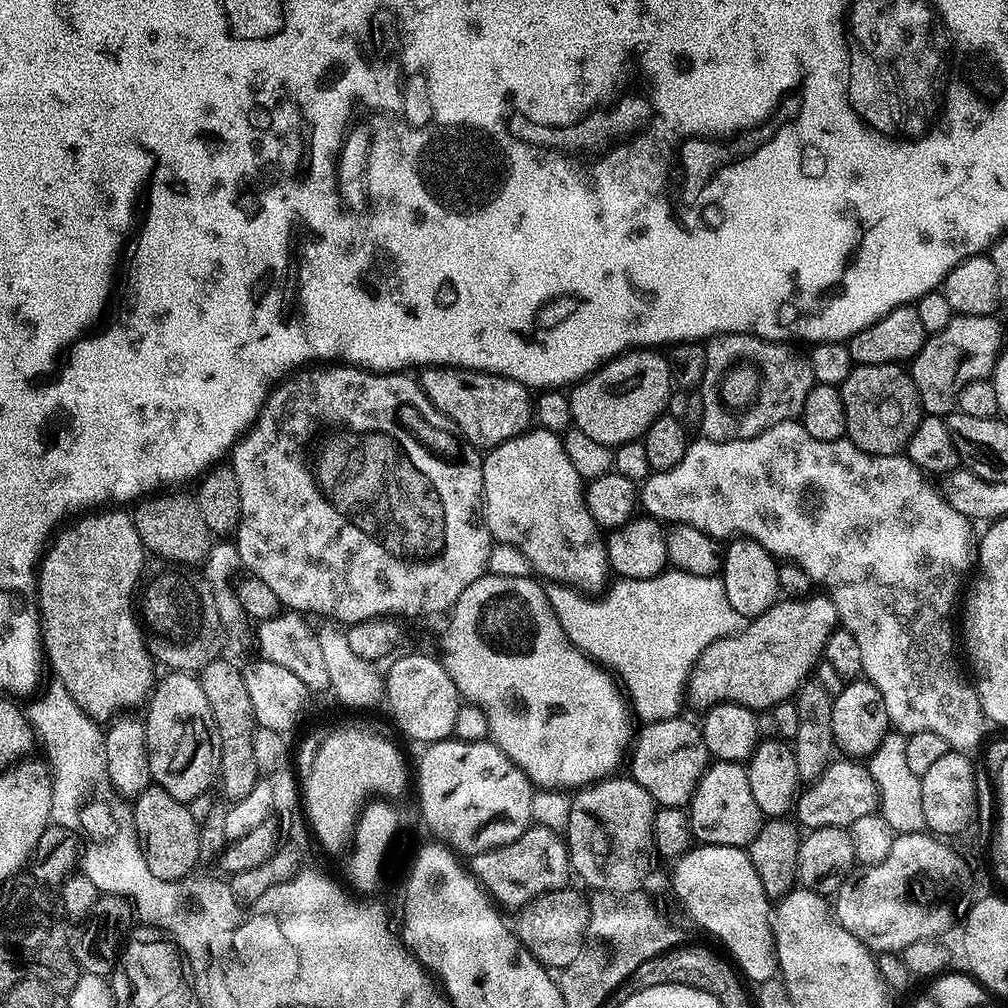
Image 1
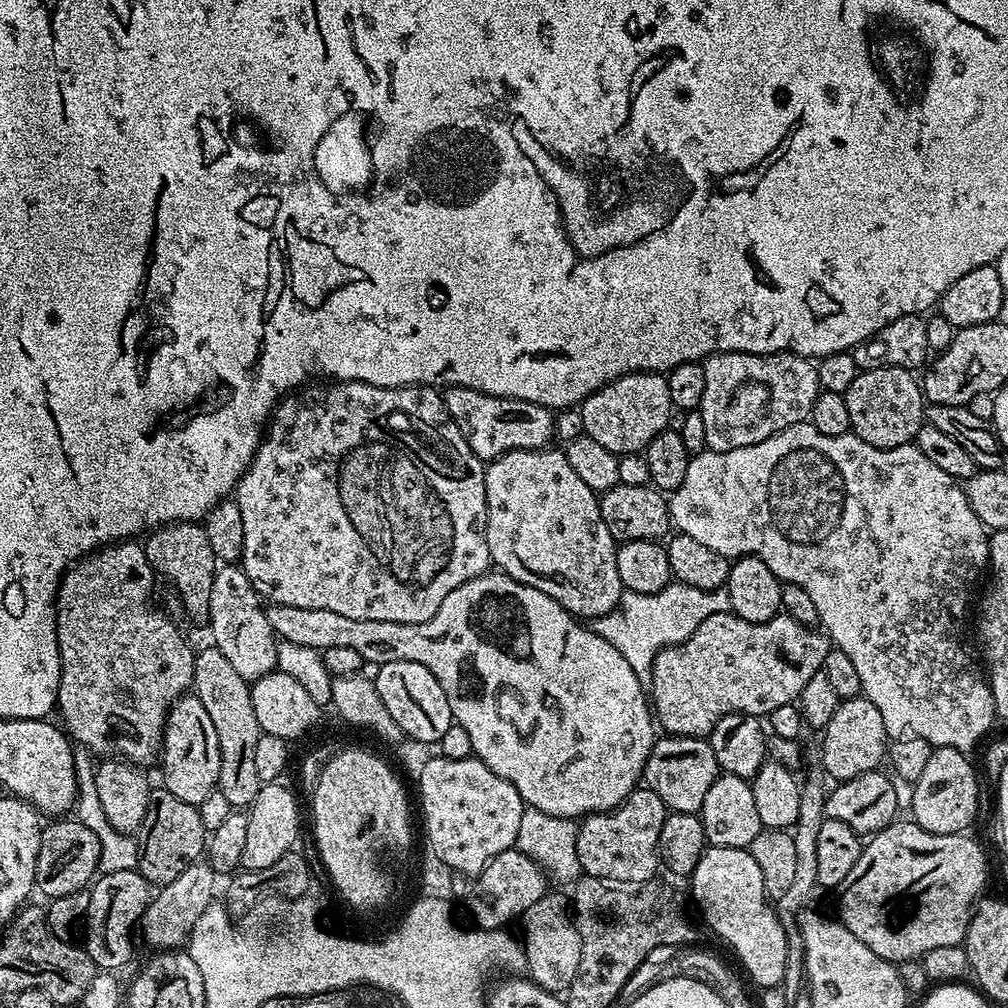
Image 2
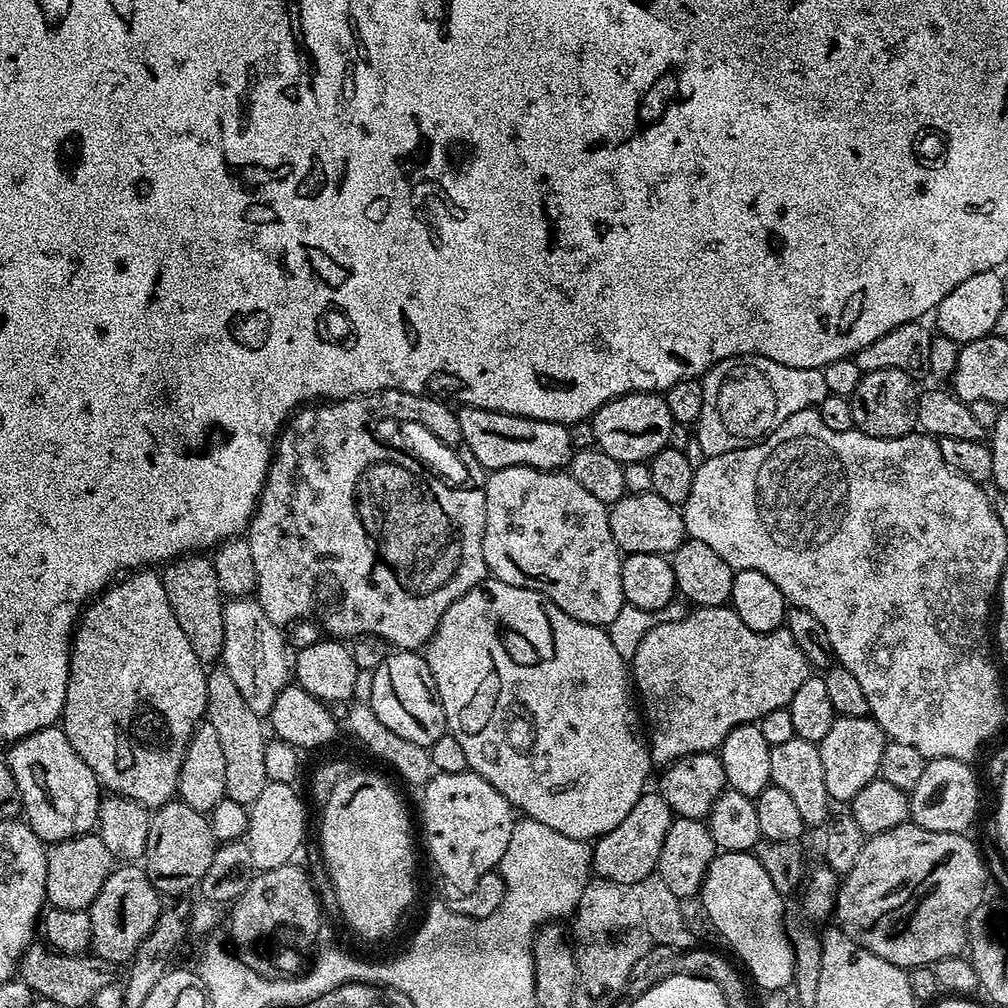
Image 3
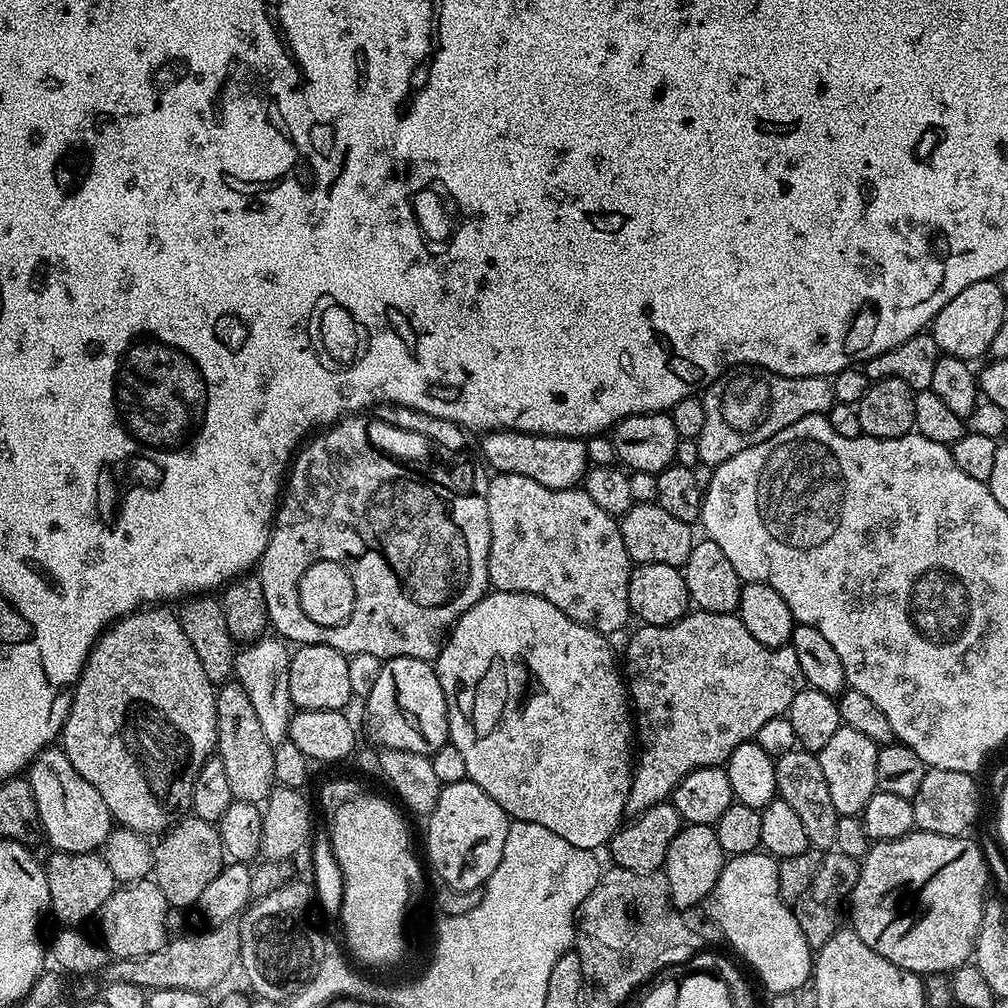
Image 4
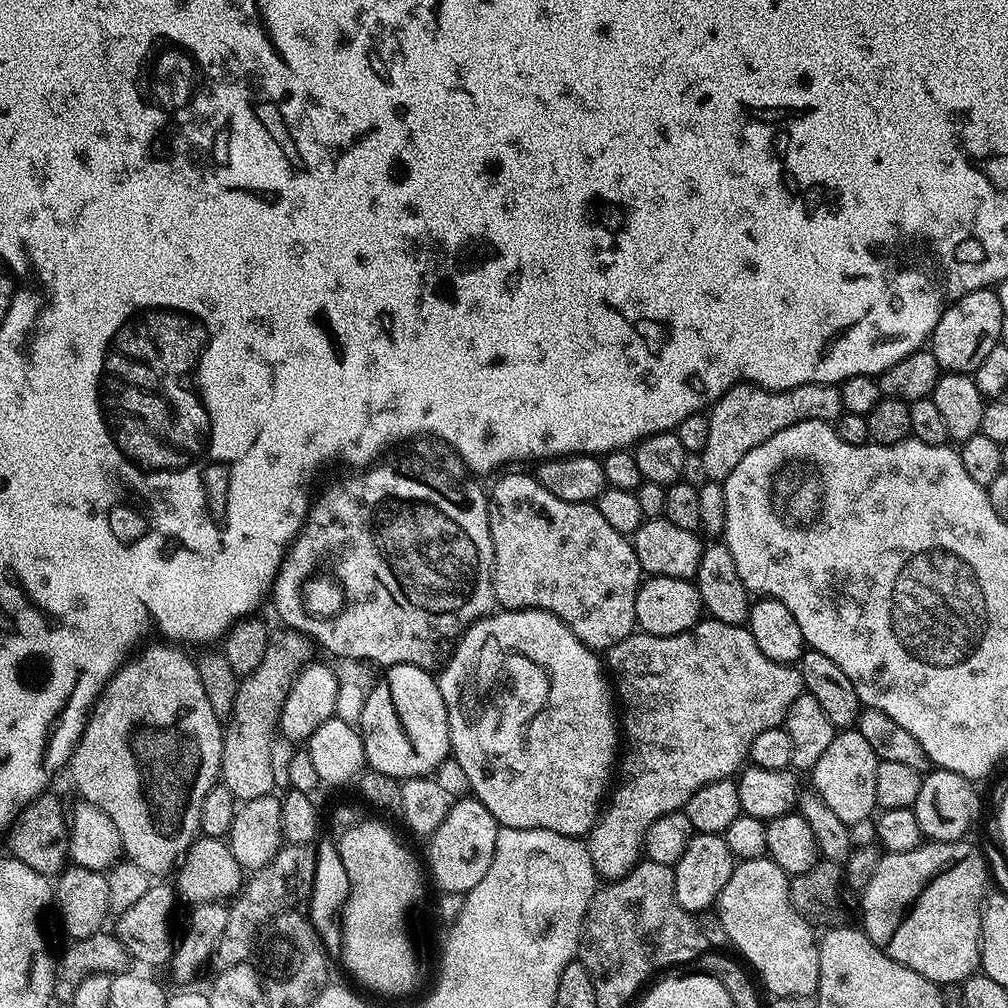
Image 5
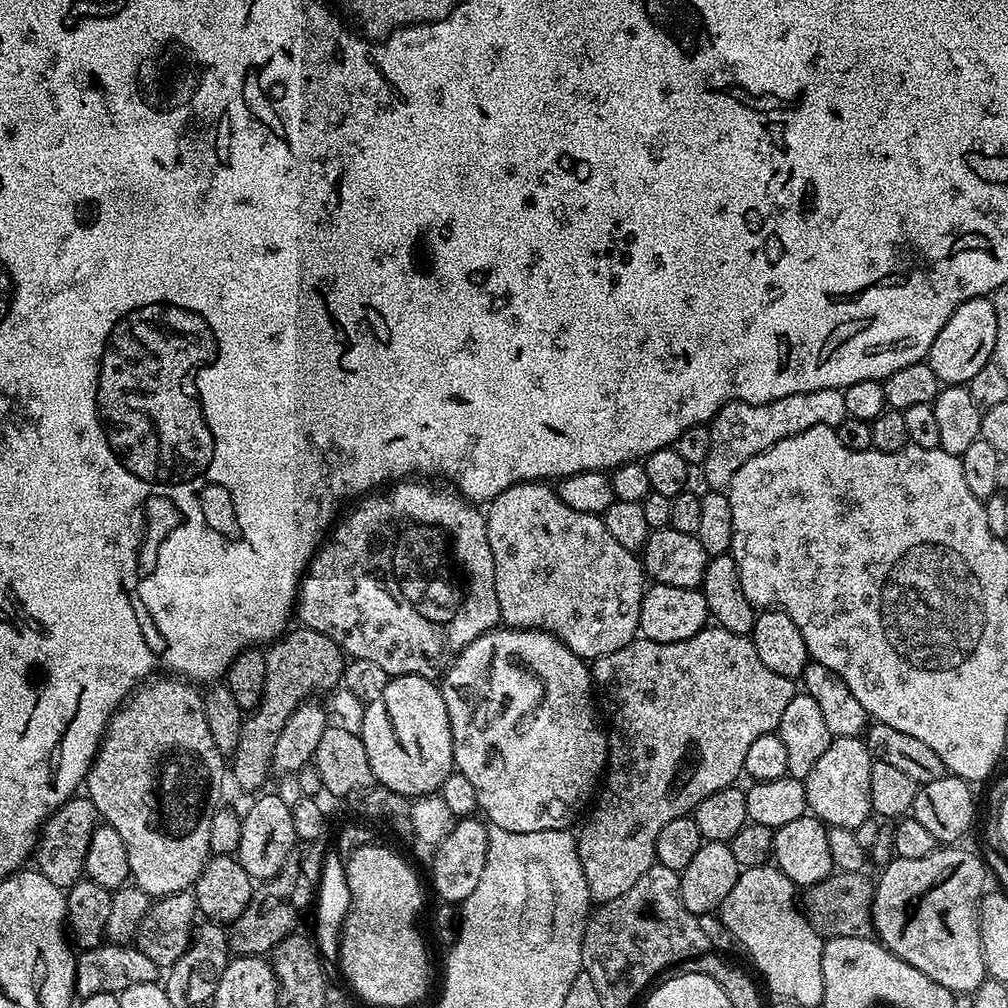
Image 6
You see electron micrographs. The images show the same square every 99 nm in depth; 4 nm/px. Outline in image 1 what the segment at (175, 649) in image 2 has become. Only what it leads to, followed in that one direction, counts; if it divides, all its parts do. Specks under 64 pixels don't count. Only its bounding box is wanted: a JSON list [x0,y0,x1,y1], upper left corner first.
[36,510,158,722]

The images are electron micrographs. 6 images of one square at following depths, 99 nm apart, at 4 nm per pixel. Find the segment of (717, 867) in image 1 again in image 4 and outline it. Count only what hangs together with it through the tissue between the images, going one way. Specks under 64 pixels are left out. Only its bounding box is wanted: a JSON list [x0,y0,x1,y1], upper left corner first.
[706,850,814,993]

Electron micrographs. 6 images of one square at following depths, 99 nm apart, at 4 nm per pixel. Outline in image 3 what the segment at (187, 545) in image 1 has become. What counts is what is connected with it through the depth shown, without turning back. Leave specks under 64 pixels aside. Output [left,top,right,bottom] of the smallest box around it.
[161,554,225,666]

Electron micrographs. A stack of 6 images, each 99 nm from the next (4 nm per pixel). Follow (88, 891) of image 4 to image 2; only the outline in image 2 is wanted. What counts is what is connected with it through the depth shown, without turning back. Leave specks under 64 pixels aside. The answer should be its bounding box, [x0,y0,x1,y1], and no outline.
[36,818,100,898]

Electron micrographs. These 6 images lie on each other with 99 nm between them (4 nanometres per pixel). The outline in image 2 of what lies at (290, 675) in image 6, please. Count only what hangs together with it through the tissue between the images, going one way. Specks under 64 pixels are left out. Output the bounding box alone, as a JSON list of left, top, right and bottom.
[191,646,261,810]

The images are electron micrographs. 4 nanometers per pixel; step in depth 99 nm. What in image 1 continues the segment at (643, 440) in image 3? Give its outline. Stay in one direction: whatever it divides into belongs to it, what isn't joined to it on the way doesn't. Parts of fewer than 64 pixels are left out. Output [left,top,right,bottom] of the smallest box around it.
[567,350,674,446]

